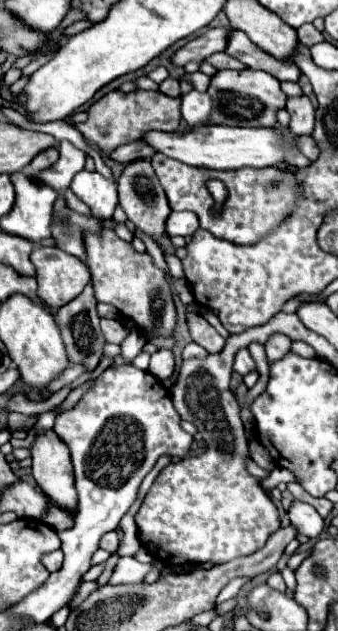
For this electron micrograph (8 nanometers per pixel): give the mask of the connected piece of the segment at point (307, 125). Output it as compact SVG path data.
M307 95L301 97L287 97L287 105L285 109L291 115L291 123L289 129L293 135L301 137L301 135L311 135L313 133L313 123L315 123L315 109L309 101Z

